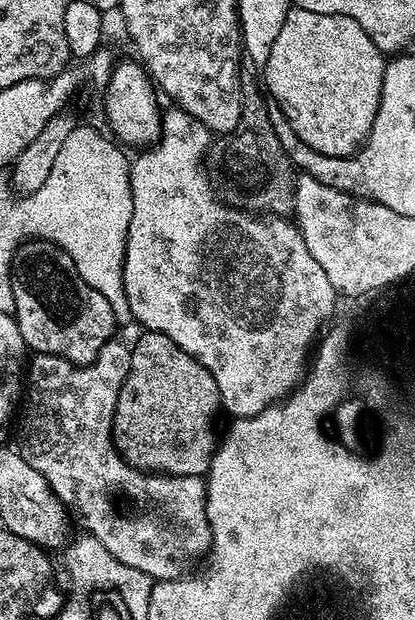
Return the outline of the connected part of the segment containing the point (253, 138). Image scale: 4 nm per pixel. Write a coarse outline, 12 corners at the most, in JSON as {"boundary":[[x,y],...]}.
{"boundary":[[258,77],[204,165],[216,195],[249,214],[294,211],[295,165]]}

